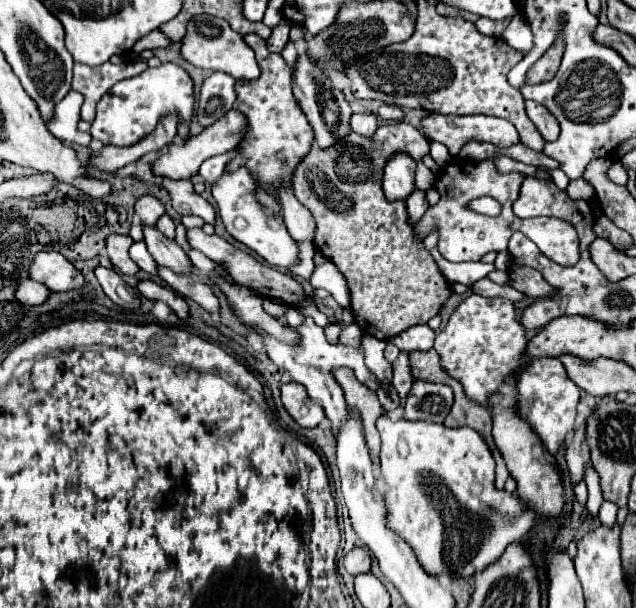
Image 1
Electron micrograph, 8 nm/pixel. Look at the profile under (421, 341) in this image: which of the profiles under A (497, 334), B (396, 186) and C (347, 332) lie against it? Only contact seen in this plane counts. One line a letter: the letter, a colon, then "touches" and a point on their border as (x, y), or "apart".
A: touches (434, 340)
B: apart
C: apart

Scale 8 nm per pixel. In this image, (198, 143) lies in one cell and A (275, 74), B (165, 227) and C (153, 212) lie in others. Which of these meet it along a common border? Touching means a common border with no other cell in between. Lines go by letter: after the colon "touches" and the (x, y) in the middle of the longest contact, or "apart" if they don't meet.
A: touches (247, 124)
B: apart
C: apart

